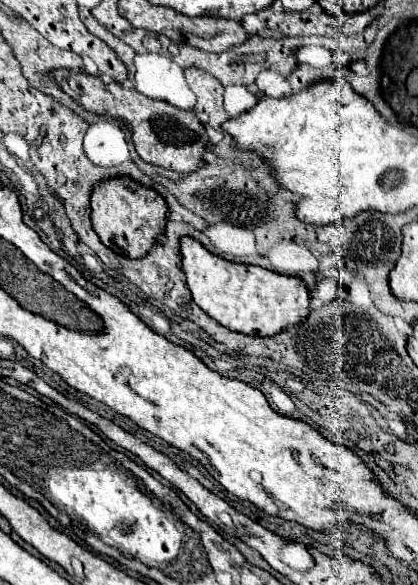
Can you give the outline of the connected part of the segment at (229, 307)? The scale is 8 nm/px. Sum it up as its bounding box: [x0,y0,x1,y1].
[180,237,308,335]

